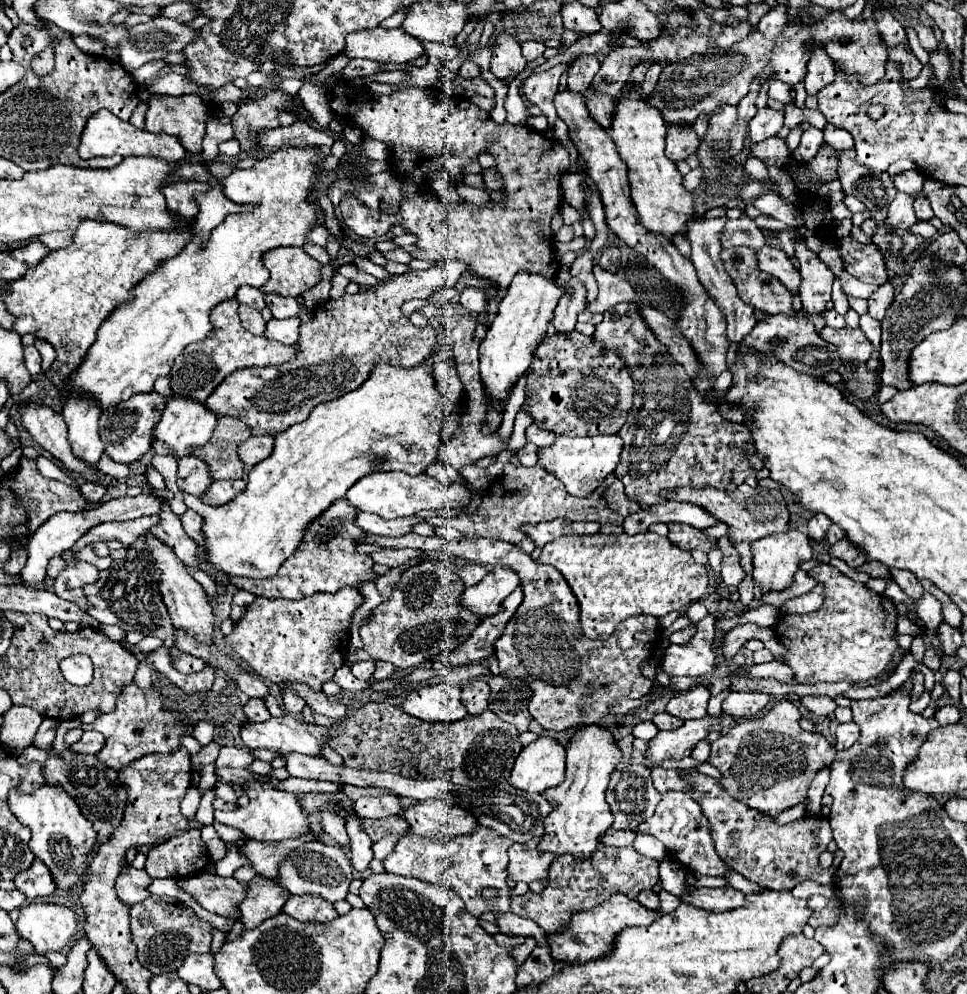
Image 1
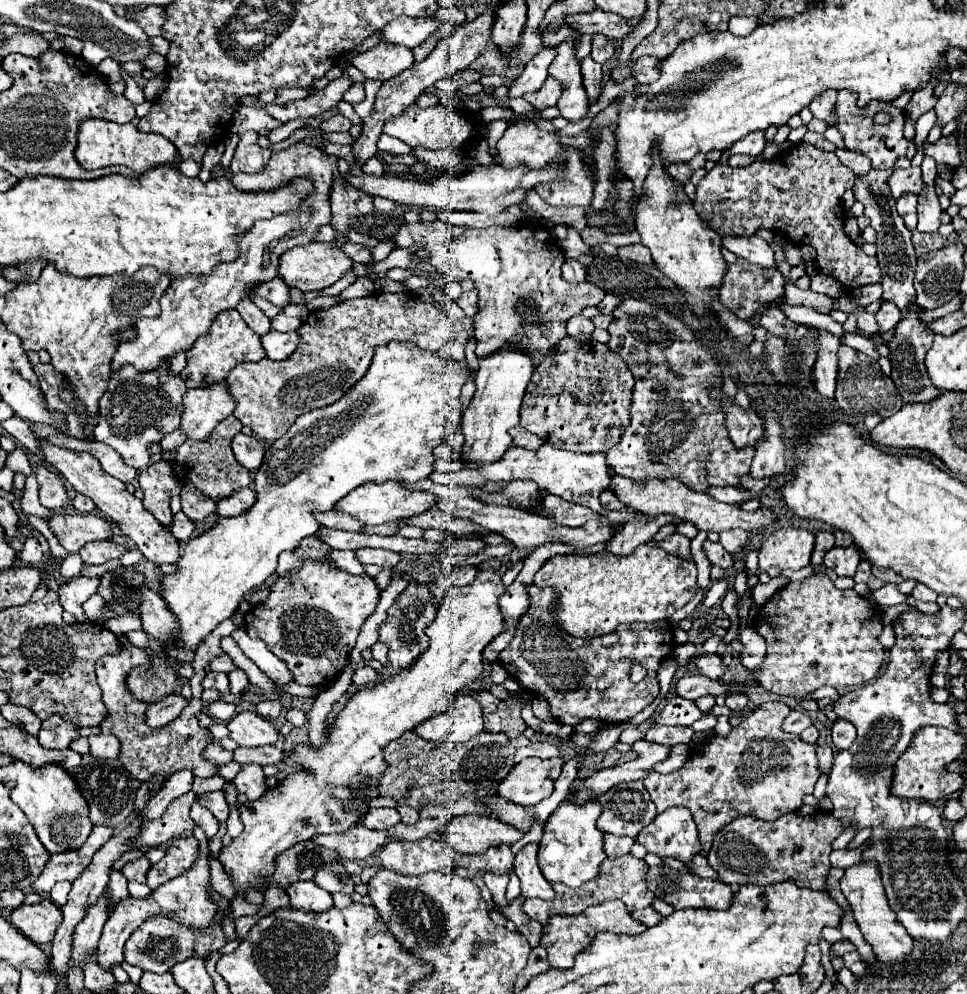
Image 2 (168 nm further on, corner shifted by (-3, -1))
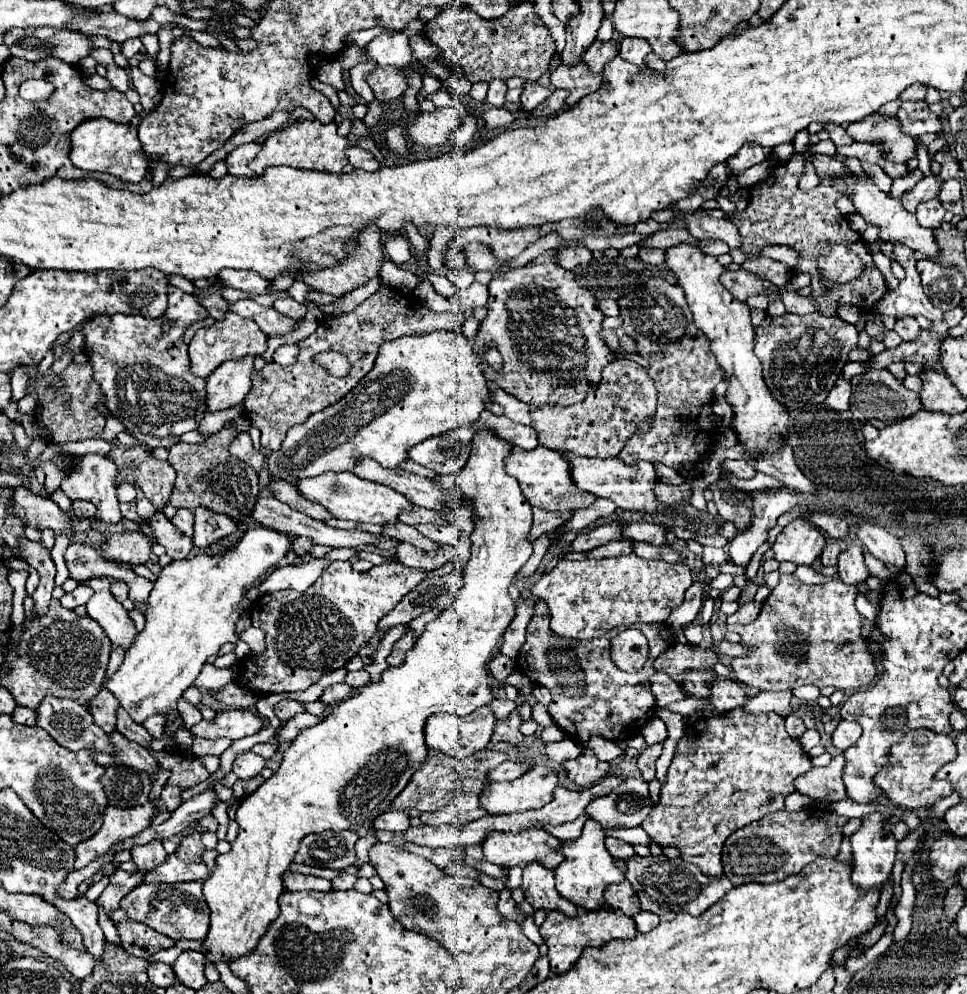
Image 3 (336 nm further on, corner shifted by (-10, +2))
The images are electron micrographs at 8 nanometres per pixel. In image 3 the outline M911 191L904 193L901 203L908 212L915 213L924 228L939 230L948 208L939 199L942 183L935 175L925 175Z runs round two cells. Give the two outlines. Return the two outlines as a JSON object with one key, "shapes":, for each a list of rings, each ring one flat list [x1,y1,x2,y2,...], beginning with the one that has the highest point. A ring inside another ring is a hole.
{"shapes":[[[925,175,922,180,914,186,911,191,904,193,901,197,901,203,908,212,915,213,918,204,933,198,939,197,942,183,935,175]],[[936,197,933,200,927,200,918,204,915,216,924,228,939,230,947,210,946,204,941,202,939,197]]]}

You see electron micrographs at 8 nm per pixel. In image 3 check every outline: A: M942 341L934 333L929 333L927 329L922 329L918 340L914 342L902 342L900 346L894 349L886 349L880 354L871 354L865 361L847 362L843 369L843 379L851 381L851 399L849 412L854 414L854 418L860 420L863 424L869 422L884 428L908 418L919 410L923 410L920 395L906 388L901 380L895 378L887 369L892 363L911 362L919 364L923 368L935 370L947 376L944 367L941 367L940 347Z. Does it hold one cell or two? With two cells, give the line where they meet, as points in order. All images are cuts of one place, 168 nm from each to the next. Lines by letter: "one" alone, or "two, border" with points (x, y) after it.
A: two, border (886, 369), (868, 368), (850, 380)

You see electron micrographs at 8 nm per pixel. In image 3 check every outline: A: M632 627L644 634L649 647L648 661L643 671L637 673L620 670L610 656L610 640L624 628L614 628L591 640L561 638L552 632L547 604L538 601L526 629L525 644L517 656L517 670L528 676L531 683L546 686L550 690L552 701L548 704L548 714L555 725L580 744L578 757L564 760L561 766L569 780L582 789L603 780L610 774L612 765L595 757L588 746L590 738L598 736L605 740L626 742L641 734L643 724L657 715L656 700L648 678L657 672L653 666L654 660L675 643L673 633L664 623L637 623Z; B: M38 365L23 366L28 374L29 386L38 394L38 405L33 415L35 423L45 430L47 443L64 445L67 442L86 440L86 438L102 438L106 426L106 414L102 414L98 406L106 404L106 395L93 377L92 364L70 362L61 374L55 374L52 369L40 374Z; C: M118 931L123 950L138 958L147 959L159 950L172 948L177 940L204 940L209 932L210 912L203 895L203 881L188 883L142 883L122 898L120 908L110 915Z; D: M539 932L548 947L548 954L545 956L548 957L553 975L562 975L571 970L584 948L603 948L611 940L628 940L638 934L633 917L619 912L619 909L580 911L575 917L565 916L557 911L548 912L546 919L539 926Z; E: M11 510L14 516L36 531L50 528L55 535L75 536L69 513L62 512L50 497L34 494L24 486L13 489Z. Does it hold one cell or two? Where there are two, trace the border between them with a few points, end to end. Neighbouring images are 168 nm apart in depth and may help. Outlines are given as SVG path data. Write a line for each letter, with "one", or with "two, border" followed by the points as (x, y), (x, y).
A: one
B: one
C: two, border (120, 907), (128, 917), (146, 923), (160, 933), (176, 940)
D: one
E: one

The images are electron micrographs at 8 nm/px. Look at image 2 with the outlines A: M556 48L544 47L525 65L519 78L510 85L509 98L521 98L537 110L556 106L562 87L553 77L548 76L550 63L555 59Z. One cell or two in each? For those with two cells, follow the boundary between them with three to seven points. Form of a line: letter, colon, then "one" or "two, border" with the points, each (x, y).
A: two, border (548, 76), (540, 87), (536, 90), (528, 91), (522, 96)

